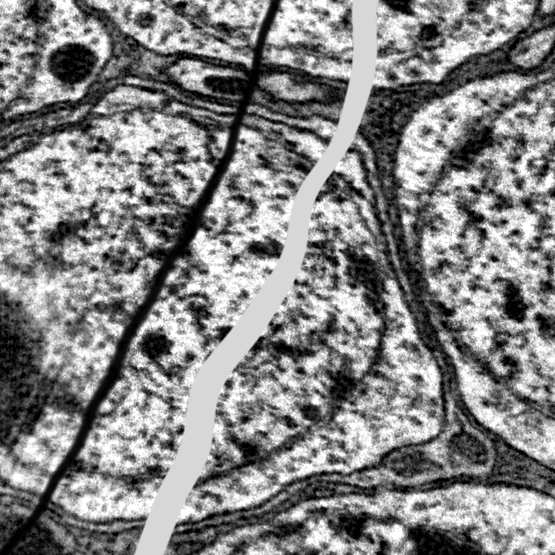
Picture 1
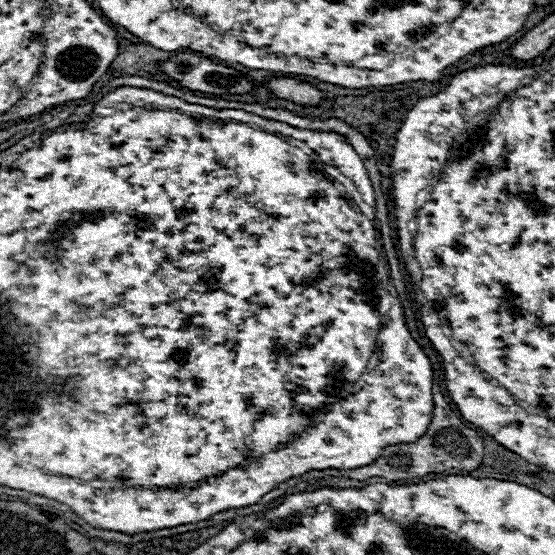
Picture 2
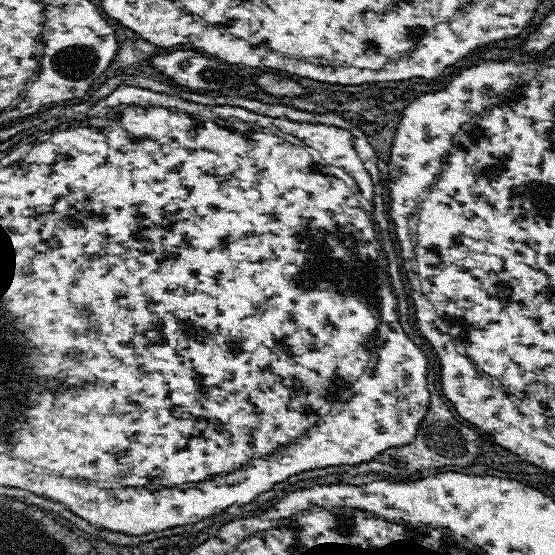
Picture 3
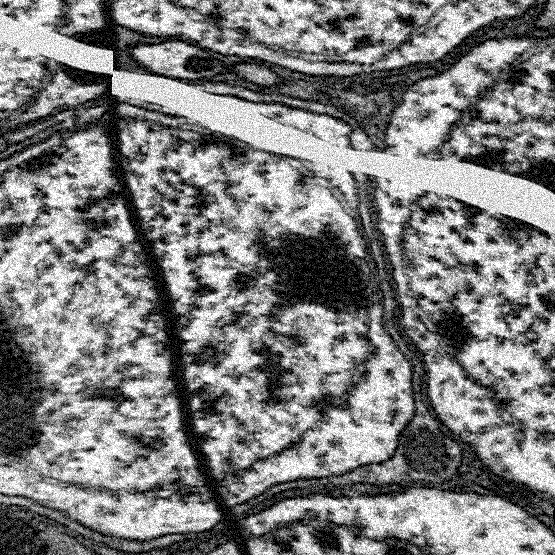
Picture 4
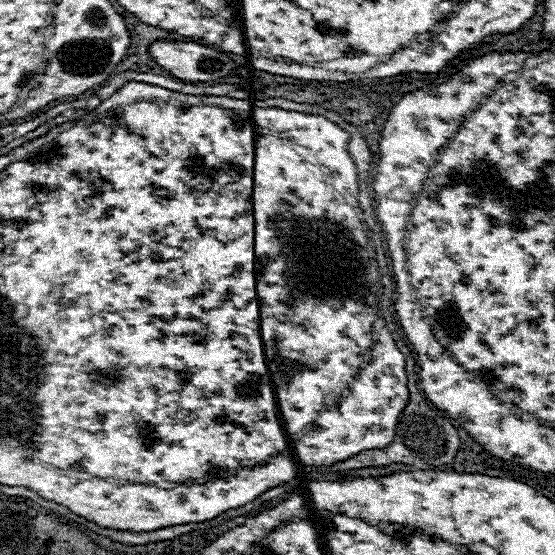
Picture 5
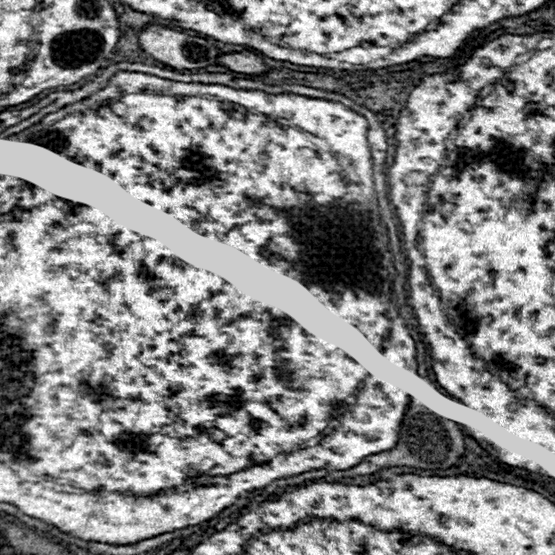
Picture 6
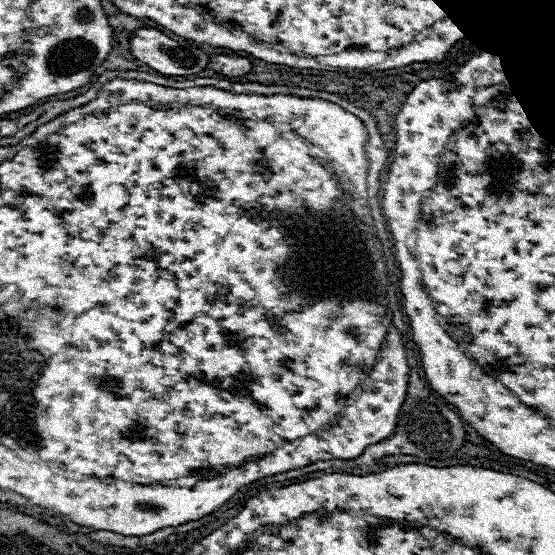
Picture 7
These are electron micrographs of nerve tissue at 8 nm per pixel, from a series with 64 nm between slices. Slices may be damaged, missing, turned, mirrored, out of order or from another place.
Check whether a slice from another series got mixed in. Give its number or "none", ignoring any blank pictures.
none

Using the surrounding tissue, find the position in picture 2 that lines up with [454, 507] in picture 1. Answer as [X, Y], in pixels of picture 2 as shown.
[445, 505]

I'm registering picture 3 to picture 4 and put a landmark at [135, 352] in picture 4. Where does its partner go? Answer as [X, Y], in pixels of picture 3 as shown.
[120, 342]

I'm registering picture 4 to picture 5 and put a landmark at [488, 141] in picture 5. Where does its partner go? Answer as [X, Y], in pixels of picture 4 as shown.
[494, 123]

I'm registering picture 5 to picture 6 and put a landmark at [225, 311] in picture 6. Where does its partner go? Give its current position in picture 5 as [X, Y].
[241, 292]

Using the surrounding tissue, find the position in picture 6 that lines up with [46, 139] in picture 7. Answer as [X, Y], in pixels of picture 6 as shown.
[52, 126]

